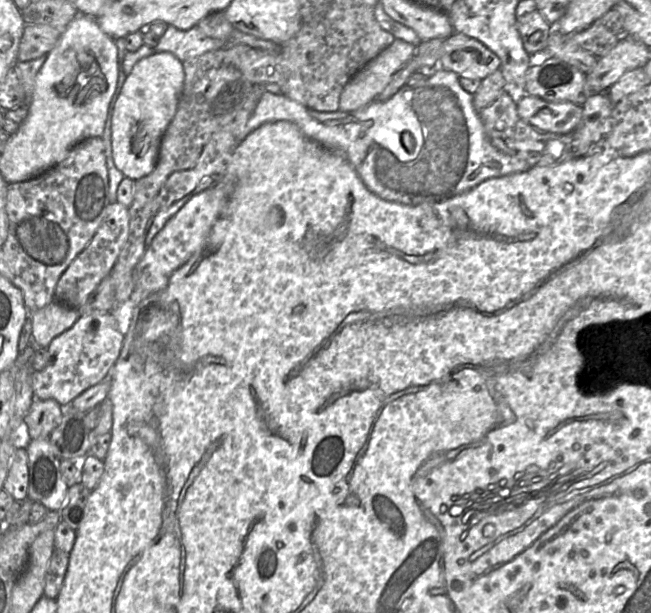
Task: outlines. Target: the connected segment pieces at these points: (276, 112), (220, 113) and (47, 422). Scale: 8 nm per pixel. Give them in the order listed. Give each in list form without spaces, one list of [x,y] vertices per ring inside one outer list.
[[[441,69],[435,71],[426,82],[418,87],[407,86],[406,84],[391,98],[386,101],[374,100],[365,107],[352,112],[320,112],[302,106],[301,104],[283,96],[274,95],[270,92],[265,91],[261,96],[253,114],[245,124],[244,128],[239,134],[239,142],[241,142],[248,134],[257,129],[259,126],[265,123],[272,123],[277,121],[289,121],[296,124],[301,131],[310,139],[318,141],[323,146],[342,154],[351,166],[355,169],[365,186],[378,197],[406,205],[418,205],[425,202],[438,202],[449,199],[456,195],[462,194],[466,191],[471,190],[485,180],[506,176],[514,173],[524,172],[530,169],[530,164],[525,160],[517,157],[505,154],[496,149],[488,140],[484,126],[480,119],[479,112],[474,108],[473,95],[465,91],[460,85],[460,76],[450,70]]]
[[[221,49],[182,63],[183,91],[176,113],[162,137],[156,166],[150,174],[135,181],[133,202],[128,207],[129,234],[110,273],[115,286],[115,307],[126,302],[133,293],[134,271],[146,249],[145,240],[150,225],[159,211],[157,196],[162,185],[171,174],[195,167],[211,136],[235,118],[254,85],[237,68],[225,63]]]
[[[33,399],[32,405],[24,418],[31,439],[49,437],[60,424],[64,409],[53,399]]]

